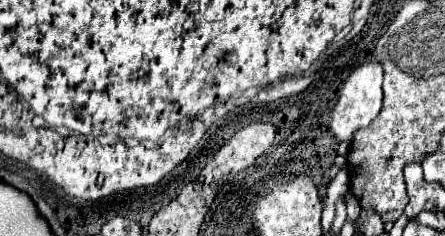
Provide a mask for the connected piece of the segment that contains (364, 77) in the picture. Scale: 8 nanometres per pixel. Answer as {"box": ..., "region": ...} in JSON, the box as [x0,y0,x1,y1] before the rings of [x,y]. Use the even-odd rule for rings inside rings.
{"box":[332,62,382,142],"region":[[[368,62],[358,66],[346,80],[344,86],[340,90],[336,108],[332,112],[332,134],[338,138],[338,142],[344,140],[352,140],[352,134],[360,128],[366,128],[378,114],[382,108],[382,66],[380,62]]]}

